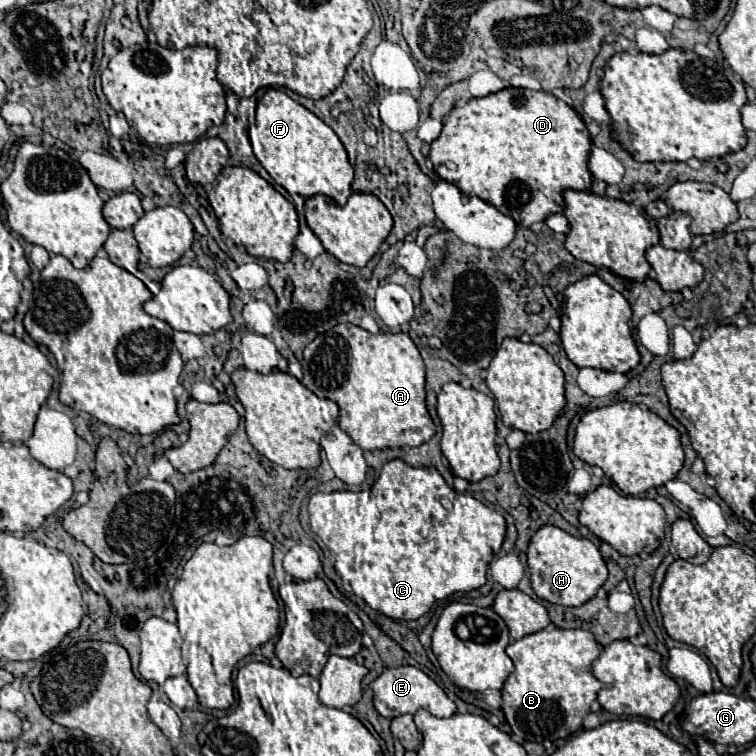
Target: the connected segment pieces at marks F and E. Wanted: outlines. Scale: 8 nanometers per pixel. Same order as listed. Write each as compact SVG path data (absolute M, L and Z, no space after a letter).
M268 89L258 101L255 124L249 126L248 134L255 157L270 177L282 185L290 195L326 195L344 205L352 195L354 167L348 161L346 149L338 135L304 105L290 99L280 89Z
M388 667L370 683L370 687L374 691L374 707L386 719L394 719L404 713L414 715L418 709L426 709L436 717L450 717L456 713L456 705L448 699L448 695L416 667Z

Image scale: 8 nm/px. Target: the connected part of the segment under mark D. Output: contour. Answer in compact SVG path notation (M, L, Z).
M506 87L486 97L470 99L446 115L442 133L430 147L430 161L440 179L456 185L466 195L486 199L486 203L498 207L498 211L510 215L522 227L544 221L548 215L562 213L564 189L588 191L592 185L592 175L588 171L592 147L590 133L572 107L546 91Z

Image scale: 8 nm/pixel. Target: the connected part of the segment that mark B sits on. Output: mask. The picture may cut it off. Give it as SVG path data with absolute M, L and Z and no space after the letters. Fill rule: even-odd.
M542 629L538 633L526 635L518 641L512 641L506 647L506 655L514 661L514 671L506 679L502 687L502 711L506 715L508 725L512 727L512 733L526 739L526 741L560 741L568 739L572 733L582 729L582 719L590 713L590 705L596 699L596 693L600 691L602 683L592 675L592 661L598 659L600 647L590 635L590 631L584 629Z

